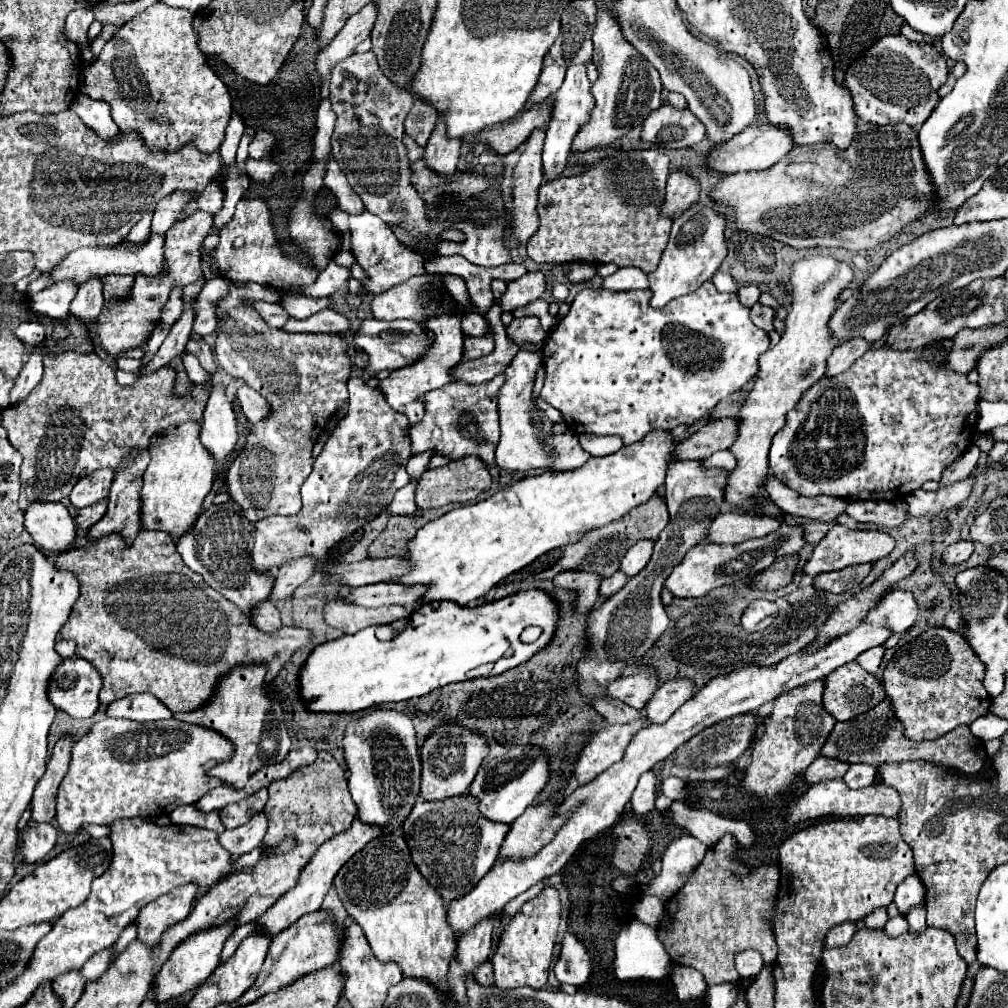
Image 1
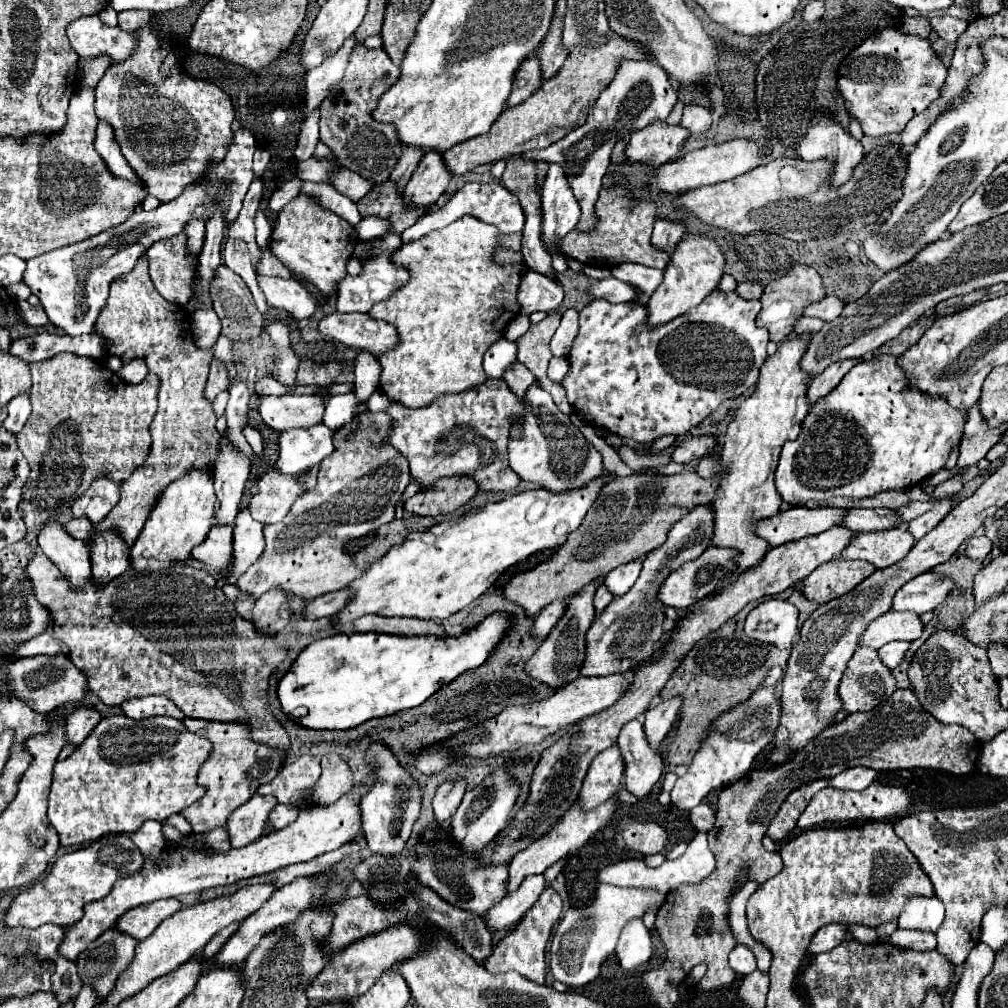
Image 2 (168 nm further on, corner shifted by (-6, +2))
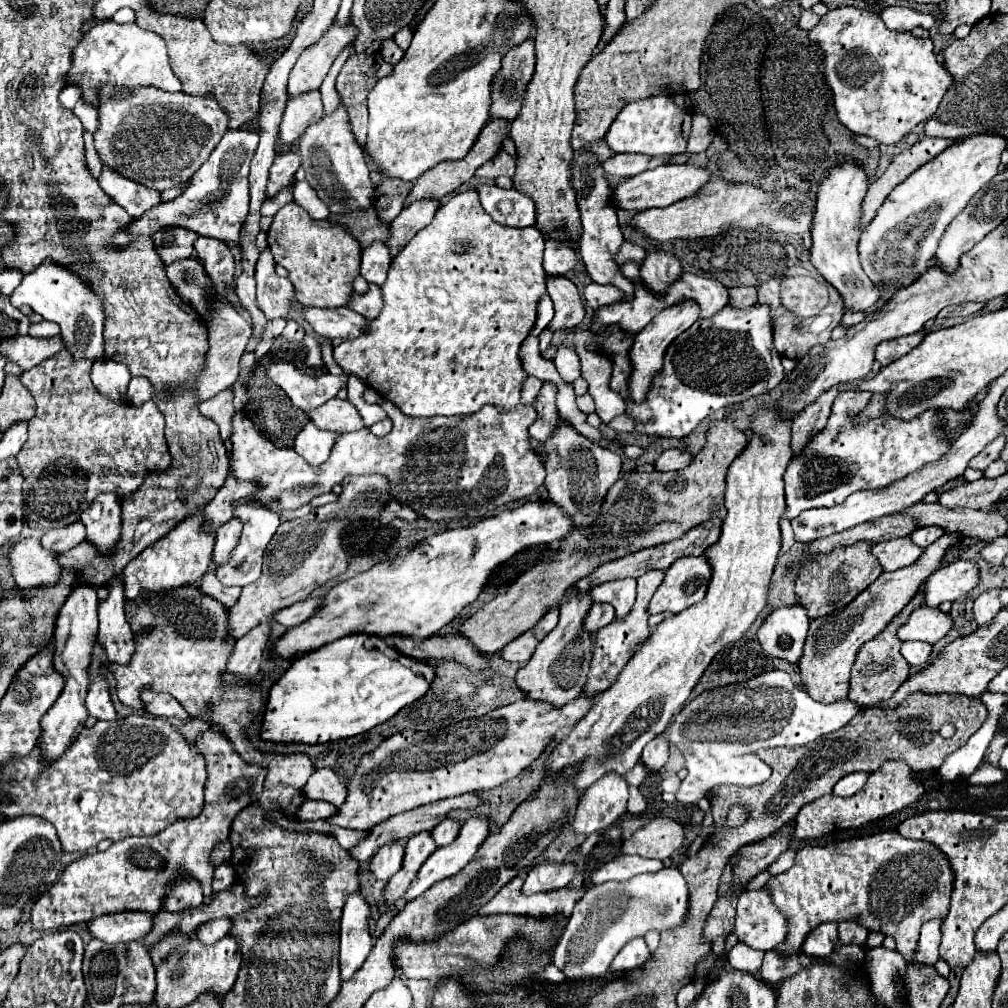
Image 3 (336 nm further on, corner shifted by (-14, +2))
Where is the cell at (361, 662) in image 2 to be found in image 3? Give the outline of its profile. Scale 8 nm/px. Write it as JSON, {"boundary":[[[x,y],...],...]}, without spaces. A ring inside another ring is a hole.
{"boundary":[[[353,634],[341,640],[329,642],[321,648],[305,652],[299,656],[291,668],[273,684],[267,700],[267,710],[263,716],[261,738],[273,742],[305,742],[319,744],[339,738],[351,738],[361,732],[383,724],[387,718],[393,718],[401,708],[423,698],[435,680],[435,666],[427,660],[415,660],[401,654],[385,642],[385,638],[373,634]]]}

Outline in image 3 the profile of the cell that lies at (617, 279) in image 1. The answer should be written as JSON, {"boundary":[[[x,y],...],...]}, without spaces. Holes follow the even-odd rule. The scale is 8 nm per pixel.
{"boundary":[[[591,282],[585,290],[583,296],[591,308],[603,306],[603,304],[615,304],[623,302],[623,292],[617,286],[599,286],[597,282]]]}

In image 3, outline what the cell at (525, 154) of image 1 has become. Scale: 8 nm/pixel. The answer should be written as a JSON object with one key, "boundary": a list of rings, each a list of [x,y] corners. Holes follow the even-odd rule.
{"boundary":[[[565,276],[547,278],[547,294],[555,304],[555,316],[549,324],[551,330],[571,330],[585,318],[585,308],[579,296],[579,288]]]}

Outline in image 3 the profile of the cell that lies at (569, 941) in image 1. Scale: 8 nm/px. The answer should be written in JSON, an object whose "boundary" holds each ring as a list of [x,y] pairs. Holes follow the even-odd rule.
{"boundary":[[[675,866],[655,874],[639,874],[625,882],[603,882],[585,892],[575,904],[567,926],[553,950],[553,964],[571,980],[603,976],[615,954],[635,936],[649,930],[675,928],[687,914],[687,884]]]}

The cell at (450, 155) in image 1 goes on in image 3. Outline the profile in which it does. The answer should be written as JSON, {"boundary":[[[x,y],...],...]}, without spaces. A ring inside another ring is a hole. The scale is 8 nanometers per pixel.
{"boundary":[[[423,200],[423,202],[413,202],[407,206],[395,222],[391,222],[391,236],[387,240],[391,256],[395,256],[419,230],[423,230],[433,218],[435,210],[439,208],[439,200]]]}

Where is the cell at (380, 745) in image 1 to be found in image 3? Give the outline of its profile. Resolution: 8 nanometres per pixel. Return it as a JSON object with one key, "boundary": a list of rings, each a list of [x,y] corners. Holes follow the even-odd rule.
{"boundary":[[[393,840],[381,846],[371,858],[371,872],[375,874],[375,878],[389,880],[403,864],[403,850],[405,846],[401,840]]]}

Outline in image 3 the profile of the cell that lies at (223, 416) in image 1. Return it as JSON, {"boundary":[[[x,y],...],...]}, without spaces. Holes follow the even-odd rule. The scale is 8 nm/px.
{"boundary":[[[233,518],[231,522],[225,522],[219,530],[217,530],[217,542],[215,542],[215,550],[213,550],[213,562],[215,566],[221,566],[227,562],[231,550],[237,546],[241,534],[241,522],[239,518]]]}

